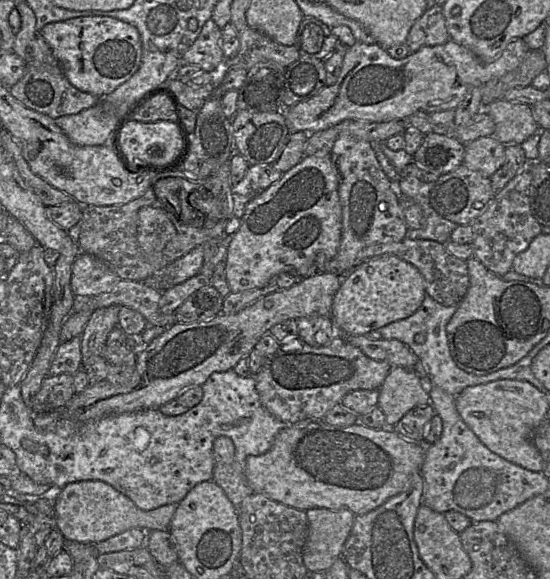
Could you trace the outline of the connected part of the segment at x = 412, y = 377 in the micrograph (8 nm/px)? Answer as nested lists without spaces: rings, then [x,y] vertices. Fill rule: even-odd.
[[[393,367],[379,389],[378,407],[385,415],[386,428],[393,428],[411,409],[429,403],[429,393],[424,381],[412,369]]]

